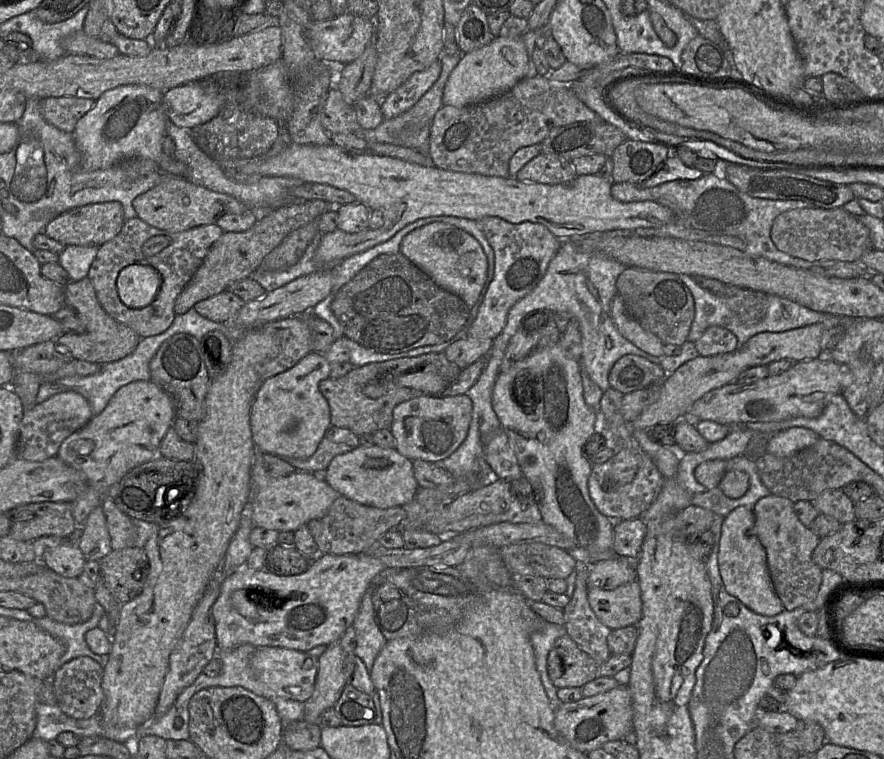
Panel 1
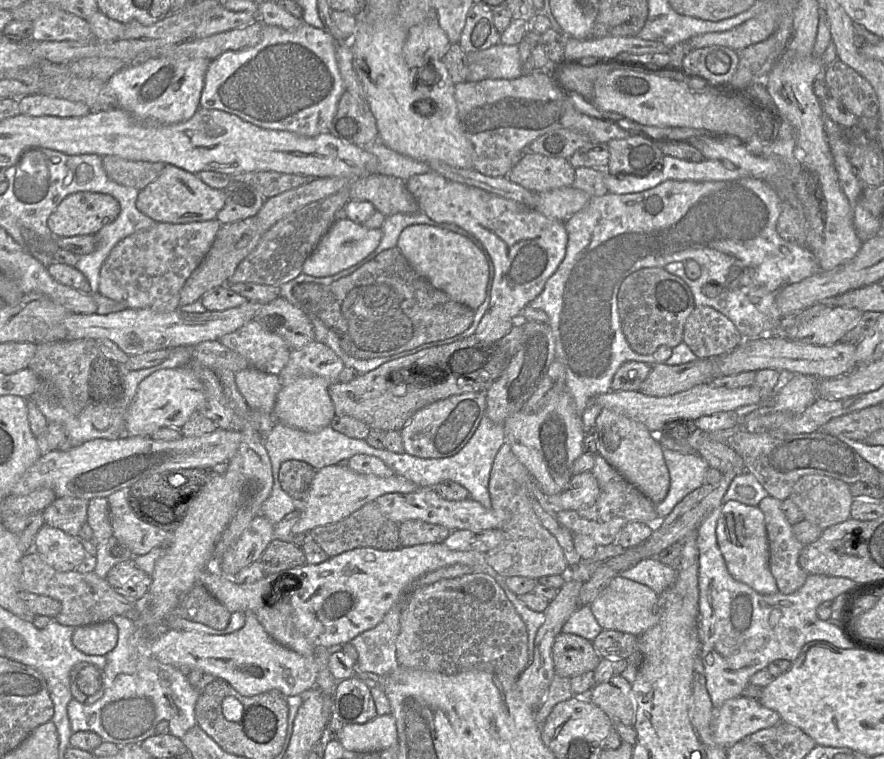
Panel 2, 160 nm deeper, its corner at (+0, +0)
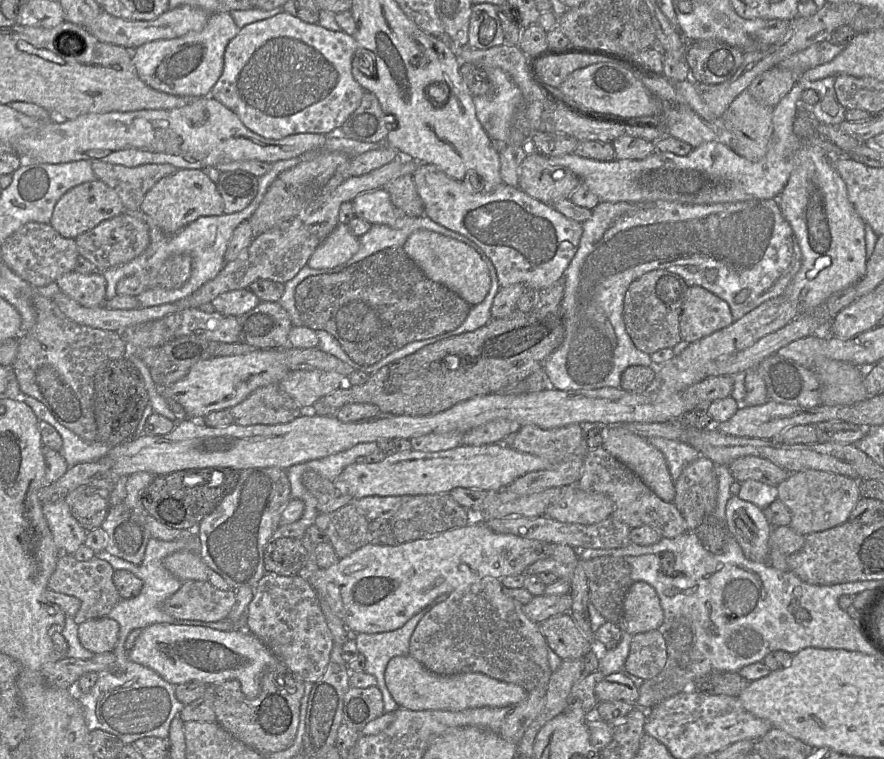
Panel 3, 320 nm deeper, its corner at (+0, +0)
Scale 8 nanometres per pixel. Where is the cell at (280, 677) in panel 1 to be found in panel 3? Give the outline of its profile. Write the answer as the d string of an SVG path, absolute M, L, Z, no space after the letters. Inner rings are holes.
M155 623L142 629L134 646L128 651L130 660L156 671L166 681L178 685L189 681L200 681L207 685L236 679L244 695L253 699L260 691L260 678L265 667L279 660L254 634L247 630L220 631L201 626L184 626Z

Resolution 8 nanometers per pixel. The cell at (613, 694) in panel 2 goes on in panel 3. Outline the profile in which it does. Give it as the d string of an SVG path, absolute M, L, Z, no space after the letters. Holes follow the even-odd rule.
M621 672L604 676L596 684L594 692L598 702L623 700L636 705L639 698L639 688Z

